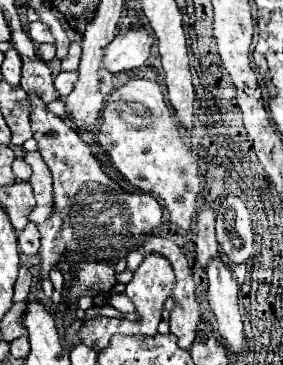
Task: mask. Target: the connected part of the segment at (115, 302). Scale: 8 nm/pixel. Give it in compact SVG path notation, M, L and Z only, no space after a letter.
M114 293L108 297L108 305L112 305L114 309L122 311L122 313L136 313L134 303L124 295L124 293Z

